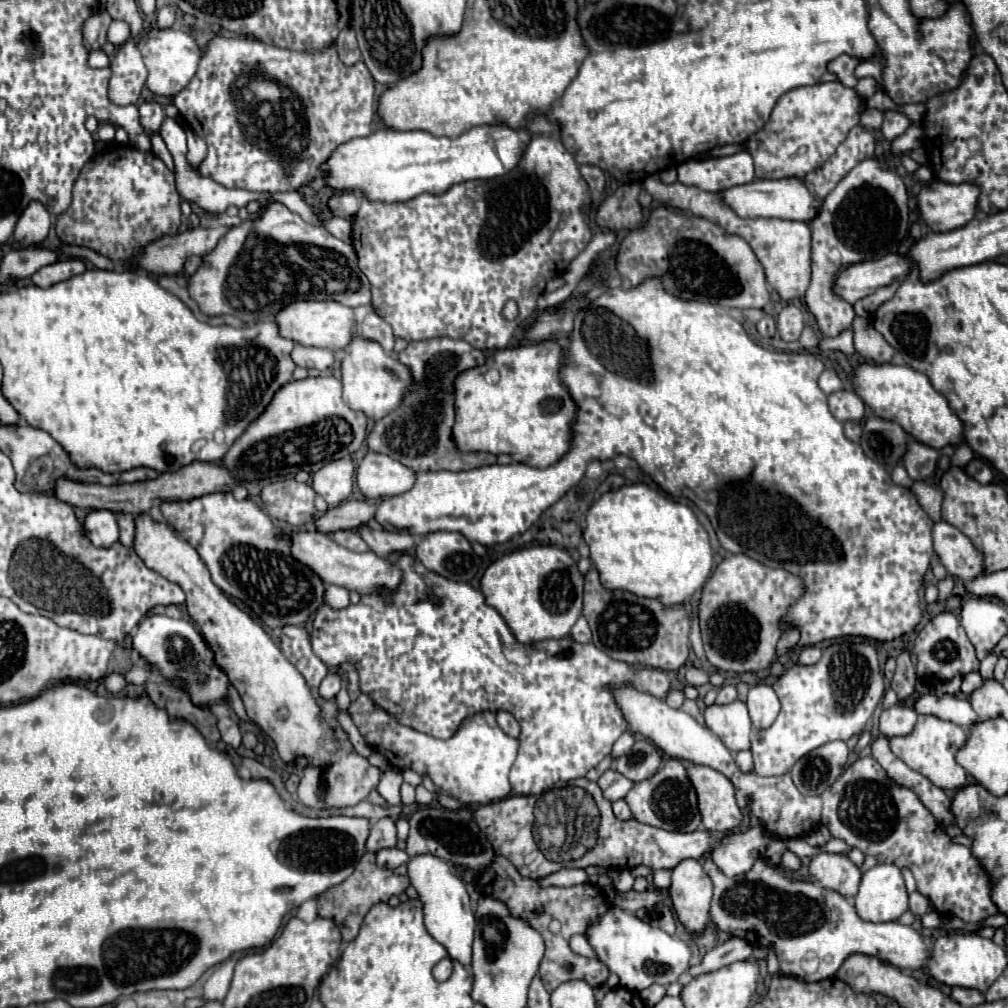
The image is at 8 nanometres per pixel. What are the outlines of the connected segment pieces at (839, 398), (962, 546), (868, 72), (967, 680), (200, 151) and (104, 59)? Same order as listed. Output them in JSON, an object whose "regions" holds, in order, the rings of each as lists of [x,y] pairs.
{"regions":[[[[838,390],[828,396],[828,408],[836,416],[836,420],[854,420],[860,422],[864,418],[864,402],[852,390]]],[[[936,522],[932,536],[934,552],[938,554],[940,562],[952,576],[970,582],[986,574],[984,554],[958,528],[954,528],[948,522]]],[[[863,61],[861,62],[859,65],[857,65],[856,69],[855,69],[855,76],[858,79],[861,79],[862,77],[868,76],[868,77],[877,77],[875,79],[877,79],[878,81],[881,82],[881,78],[879,78],[877,76],[878,70],[875,68],[875,63],[872,61]]],[[[970,672],[970,674],[966,674],[964,676],[964,680],[962,680],[962,694],[964,696],[970,696],[976,688],[980,688],[980,686],[984,686],[984,680],[982,680],[982,676],[978,674],[978,672]]],[[[185,127],[185,132],[188,139],[188,162],[192,166],[198,166],[204,160],[204,156],[206,156],[206,144],[190,128]]],[[[102,50],[90,52],[90,56],[88,56],[88,66],[90,68],[106,68],[108,64],[110,64],[110,58]]]]}

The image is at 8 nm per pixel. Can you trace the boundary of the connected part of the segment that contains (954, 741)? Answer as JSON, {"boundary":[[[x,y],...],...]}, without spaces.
{"boundary":[[[918,716],[916,728],[908,736],[890,738],[890,748],[908,768],[920,772],[938,788],[958,790],[966,784],[966,770],[956,762],[956,752],[966,744],[966,740],[968,732],[958,724],[940,720],[938,716]]]}

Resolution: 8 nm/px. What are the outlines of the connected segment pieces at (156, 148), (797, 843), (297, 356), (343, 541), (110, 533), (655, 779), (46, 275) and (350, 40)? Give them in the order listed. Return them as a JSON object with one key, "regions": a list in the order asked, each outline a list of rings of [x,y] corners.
{"regions":[[[[158,132],[150,135],[153,152],[168,166],[168,169],[174,174],[174,162],[171,154],[167,151],[166,145]]],[[[792,838],[787,840],[787,848],[795,853],[797,856],[810,856],[810,854],[816,854],[820,852],[818,848],[812,848],[809,844],[805,842],[803,838]]],[[[296,344],[292,350],[292,360],[296,366],[302,366],[302,368],[328,370],[334,364],[334,354],[326,348],[306,348]]],[[[340,530],[340,532],[334,532],[332,534],[332,540],[336,540],[336,544],[348,548],[348,550],[354,550],[354,552],[368,552],[368,546],[366,542],[352,530]]],[[[90,510],[84,518],[84,534],[98,548],[108,548],[118,540],[118,524],[108,510]]],[[[666,760],[664,766],[652,778],[634,784],[624,800],[638,822],[658,826],[670,832],[694,832],[702,826],[700,812],[696,806],[696,792],[686,778],[686,768],[680,760]]],[[[64,260],[64,262],[56,262],[56,264],[40,268],[32,276],[32,282],[40,288],[50,288],[58,282],[64,282],[64,280],[70,280],[72,276],[82,274],[84,270],[86,270],[86,266],[82,260]]],[[[344,28],[336,40],[336,50],[338,50],[338,56],[340,60],[346,64],[346,66],[352,66],[360,60],[360,50],[358,50],[358,44],[356,44],[356,32],[352,28]]]]}

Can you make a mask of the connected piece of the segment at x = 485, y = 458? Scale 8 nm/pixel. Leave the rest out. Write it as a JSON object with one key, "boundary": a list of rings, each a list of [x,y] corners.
{"boundary":[[[436,338],[410,342],[406,350],[398,354],[398,362],[408,366],[412,384],[404,394],[402,404],[388,416],[376,420],[368,432],[368,446],[374,452],[392,456],[414,472],[420,470],[450,470],[462,472],[496,462],[494,454],[484,452],[462,452],[452,438],[454,426],[454,380],[460,372],[484,364],[486,356],[482,350],[472,348],[464,340]]]}

